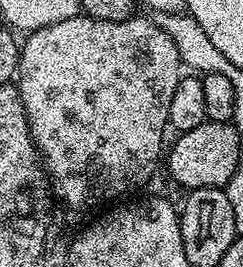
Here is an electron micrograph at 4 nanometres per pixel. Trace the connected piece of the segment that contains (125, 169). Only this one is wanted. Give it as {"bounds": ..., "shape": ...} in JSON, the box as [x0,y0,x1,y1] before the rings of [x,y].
{"bounds":[17,16,181,206],"shape":[[[76,16],[70,18],[69,20],[61,20],[57,24],[49,24],[45,28],[40,30],[32,30],[22,39],[21,49],[19,51],[19,69],[17,71],[17,89],[19,92],[19,99],[23,102],[23,107],[27,113],[27,123],[31,129],[31,139],[35,141],[35,148],[39,151],[42,161],[45,163],[45,174],[49,179],[50,189],[53,191],[54,197],[55,194],[64,202],[67,206],[95,206],[98,202],[111,202],[114,203],[116,200],[114,198],[119,198],[122,194],[131,194],[134,190],[139,190],[151,177],[155,174],[155,169],[160,169],[161,159],[165,154],[165,142],[163,146],[163,129],[166,131],[168,129],[169,123],[167,117],[169,116],[169,100],[173,100],[173,88],[177,88],[181,77],[181,63],[179,57],[177,56],[177,44],[173,44],[173,40],[169,40],[169,36],[165,36],[165,32],[161,32],[161,28],[157,28],[157,24],[153,24],[150,20],[150,17],[136,16],[130,18],[129,20],[121,20],[120,22],[110,22],[109,20],[97,20],[96,18],[89,18],[86,16]]]}

